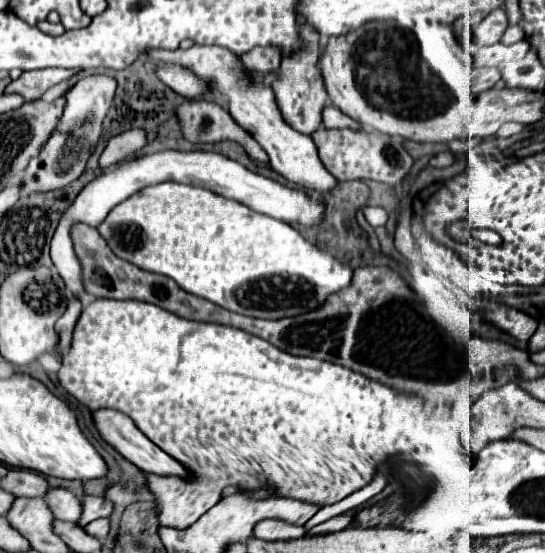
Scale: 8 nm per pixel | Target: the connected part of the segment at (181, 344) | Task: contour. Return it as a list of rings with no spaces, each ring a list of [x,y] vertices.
[[[97,298],[83,308],[71,350],[63,356],[59,382],[93,412],[115,408],[127,414],[151,442],[189,466],[195,482],[147,474],[149,488],[157,498],[161,524],[173,528],[187,528],[199,520],[203,512],[219,502],[219,490],[229,484],[255,486],[255,482],[271,482],[271,486],[283,488],[287,498],[323,502],[323,506],[335,504],[369,484],[377,466],[389,456],[421,450],[421,416],[423,434],[449,434],[449,424],[453,422],[449,404],[433,406],[417,394],[393,390],[345,366],[293,356],[239,328],[187,320],[139,300]]]

